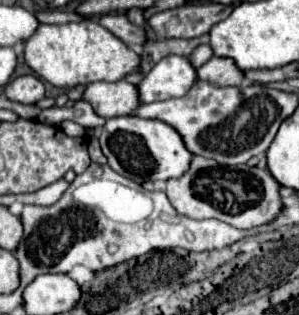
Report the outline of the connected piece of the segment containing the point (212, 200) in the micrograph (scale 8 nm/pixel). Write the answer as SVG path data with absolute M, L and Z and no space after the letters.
M201 156L193 158L191 168L181 178L167 180L167 196L173 208L187 218L215 218L241 230L269 224L283 210L279 182L269 174L269 170L257 166L251 168L247 164L221 166L219 162Z

